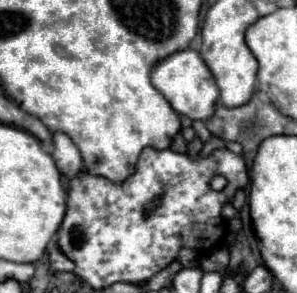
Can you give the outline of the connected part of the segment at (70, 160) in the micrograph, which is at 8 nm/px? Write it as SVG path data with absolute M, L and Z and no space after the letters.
M52 133L52 157L56 161L56 167L60 169L60 173L70 179L74 177L74 173L78 173L78 169L82 169L82 155L78 151L78 147L72 143L72 139L66 133Z

